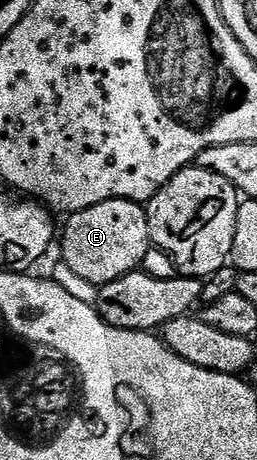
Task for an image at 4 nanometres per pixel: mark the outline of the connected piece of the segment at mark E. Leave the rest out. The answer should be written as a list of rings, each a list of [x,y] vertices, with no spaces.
[[[129,199],[102,201],[90,209],[67,216],[65,223],[68,224],[62,227],[62,239],[64,235],[63,262],[70,269],[74,269],[74,273],[78,273],[78,277],[97,285],[103,285],[130,274],[143,264],[150,240],[148,238],[148,212],[141,204],[131,203]]]

